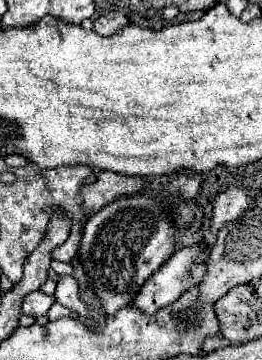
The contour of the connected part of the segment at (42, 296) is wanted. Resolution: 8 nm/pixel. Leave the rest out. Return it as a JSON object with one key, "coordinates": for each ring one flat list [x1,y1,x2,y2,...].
{"coordinates":[[31,292,31,294,27,294,23,298,21,310,23,310,23,314,29,314,29,316,35,316,37,318,37,316,47,314,47,310,51,308,53,302,55,302,55,298,47,296,45,292]]}

